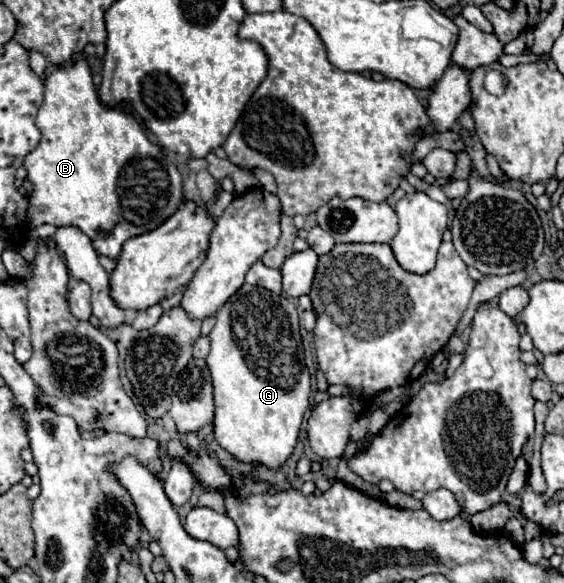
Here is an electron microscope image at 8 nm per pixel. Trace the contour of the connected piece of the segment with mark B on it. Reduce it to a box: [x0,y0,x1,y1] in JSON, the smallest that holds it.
[23,60,183,260]

